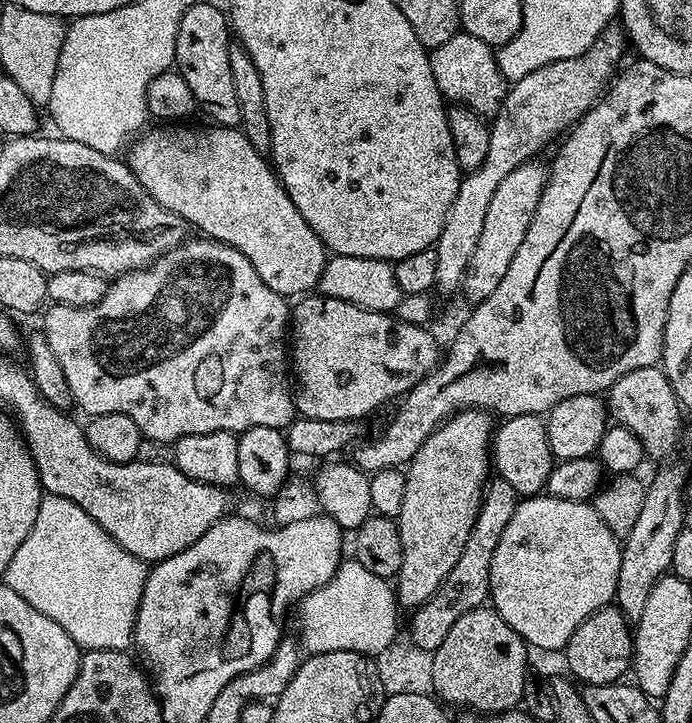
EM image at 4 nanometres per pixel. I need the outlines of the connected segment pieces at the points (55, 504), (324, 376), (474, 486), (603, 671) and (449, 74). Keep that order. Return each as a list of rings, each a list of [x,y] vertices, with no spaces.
[[[41,495],[38,506],[38,518],[34,518],[34,526],[30,534],[18,546],[14,558],[10,558],[10,566],[2,573],[3,583],[14,590],[34,610],[46,614],[46,618],[54,618],[70,638],[80,645],[81,649],[114,648],[124,650],[132,644],[132,631],[136,625],[136,611],[142,598],[142,590],[148,581],[149,565],[134,554],[122,550],[82,506],[74,506],[70,498]]]
[[[312,294],[299,299],[290,312],[290,358],[292,361],[292,372],[294,375],[294,399],[297,413],[303,419],[318,418],[326,422],[338,422],[339,420],[363,421],[363,416],[368,416],[371,412],[376,412],[390,400],[399,399],[414,387],[422,377],[427,376],[439,365],[442,352],[438,350],[435,338],[428,332],[428,328],[423,325],[402,323],[395,315],[383,312],[362,310],[361,307],[354,306],[353,303],[344,302],[342,299],[330,299],[319,294]]]
[[[465,408],[436,425],[434,434],[422,442],[418,454],[409,460],[404,477],[406,494],[398,517],[402,538],[402,566],[394,578],[394,595],[401,609],[415,610],[429,600],[454,570],[462,550],[474,530],[474,522],[484,500],[486,481],[490,476],[490,441],[494,435],[493,417],[479,408]]]
[[[615,606],[599,608],[570,638],[568,647],[563,649],[562,656],[568,659],[568,668],[573,672],[581,685],[585,684],[615,684],[625,679],[632,666],[632,649],[634,647],[634,632],[620,609]]]
[[[461,30],[446,42],[442,42],[442,46],[431,49],[428,61],[434,74],[434,82],[438,82],[438,90],[445,101],[464,104],[485,118],[491,117],[500,109],[506,91],[506,81],[498,70],[493,45]]]

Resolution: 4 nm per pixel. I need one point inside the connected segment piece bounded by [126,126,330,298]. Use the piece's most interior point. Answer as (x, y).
(212, 178)

